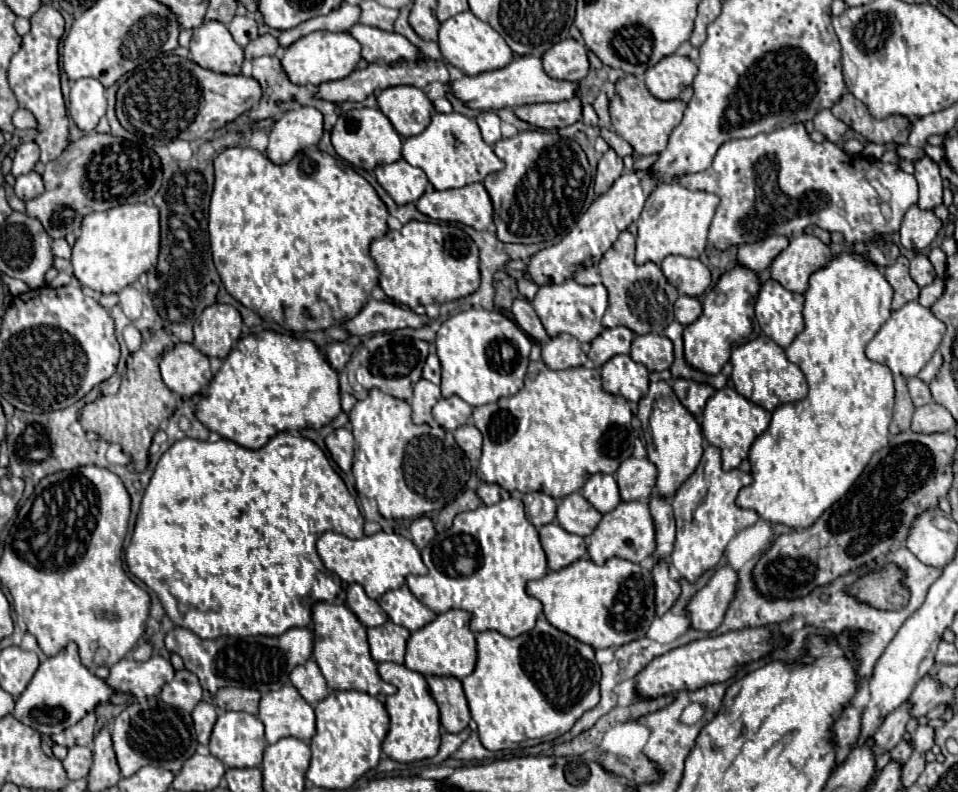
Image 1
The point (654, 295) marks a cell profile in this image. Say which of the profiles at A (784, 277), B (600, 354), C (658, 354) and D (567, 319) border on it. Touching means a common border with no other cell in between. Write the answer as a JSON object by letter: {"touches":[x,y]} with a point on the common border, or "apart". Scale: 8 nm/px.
{"A":"apart","B":{"touches":[622,325]},"C":{"touches":[649,333]},"D":{"touches":[607,296]}}

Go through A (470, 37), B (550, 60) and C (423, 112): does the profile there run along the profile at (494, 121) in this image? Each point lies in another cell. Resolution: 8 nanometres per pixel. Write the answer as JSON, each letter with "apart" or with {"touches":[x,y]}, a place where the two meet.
{"A":"apart","B":"apart","C":"apart"}

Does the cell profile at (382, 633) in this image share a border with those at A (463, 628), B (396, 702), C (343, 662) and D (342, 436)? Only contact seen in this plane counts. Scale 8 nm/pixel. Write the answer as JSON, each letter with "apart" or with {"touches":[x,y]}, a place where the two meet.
{"A":{"touches":[405,648]},"B":{"touches":[391,661]},"C":{"touches":[369,647]},"D":"apart"}

